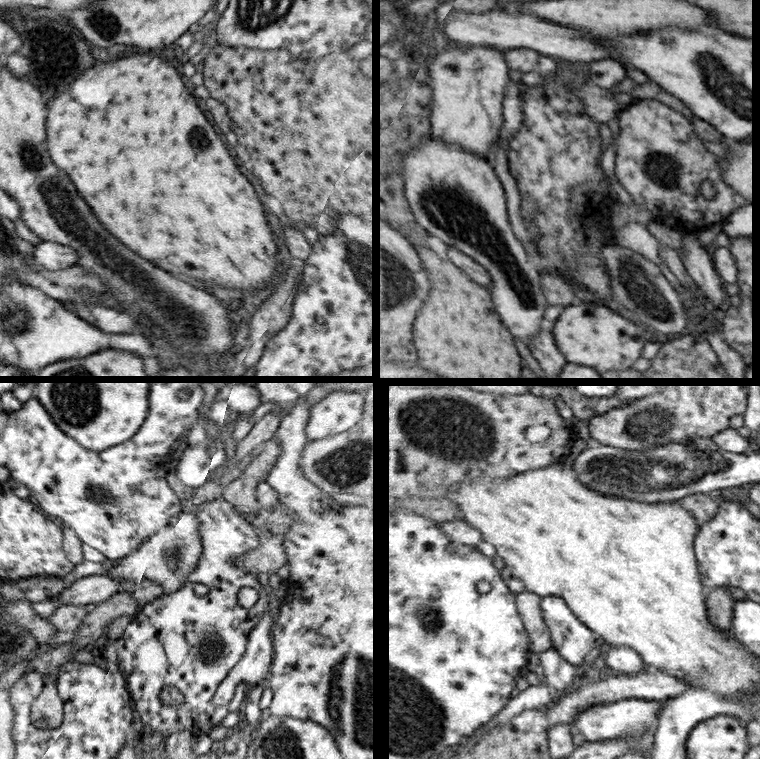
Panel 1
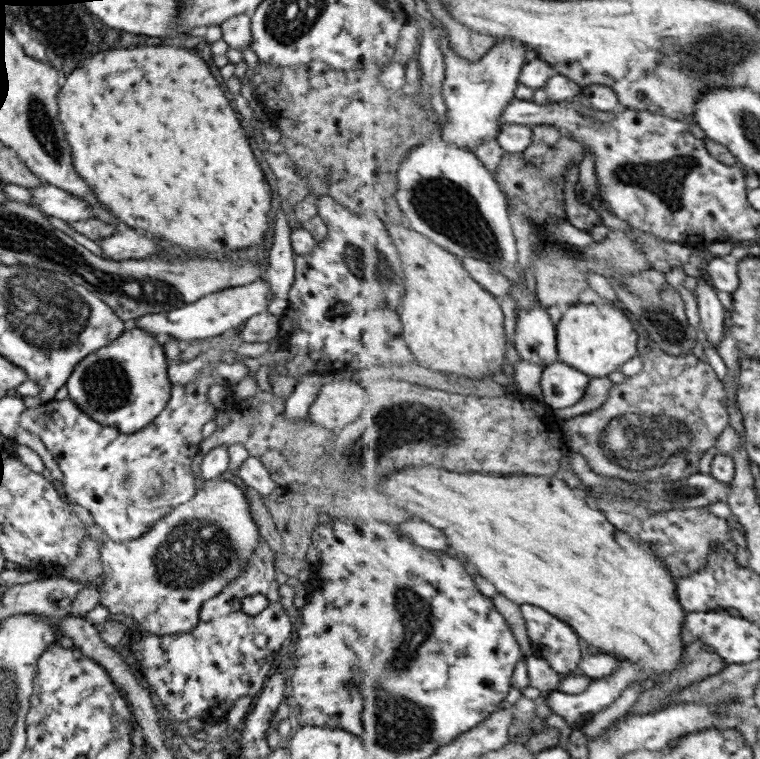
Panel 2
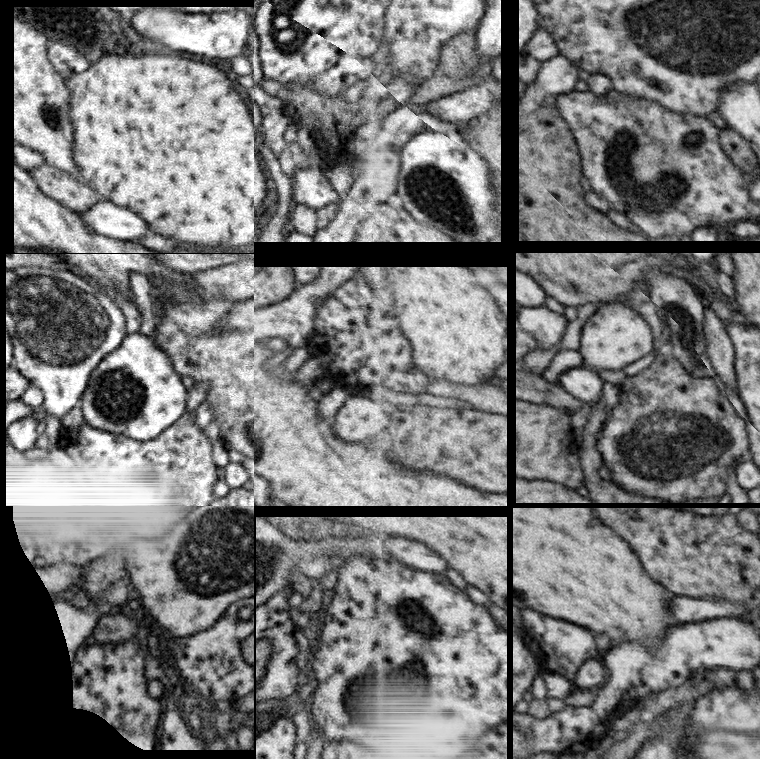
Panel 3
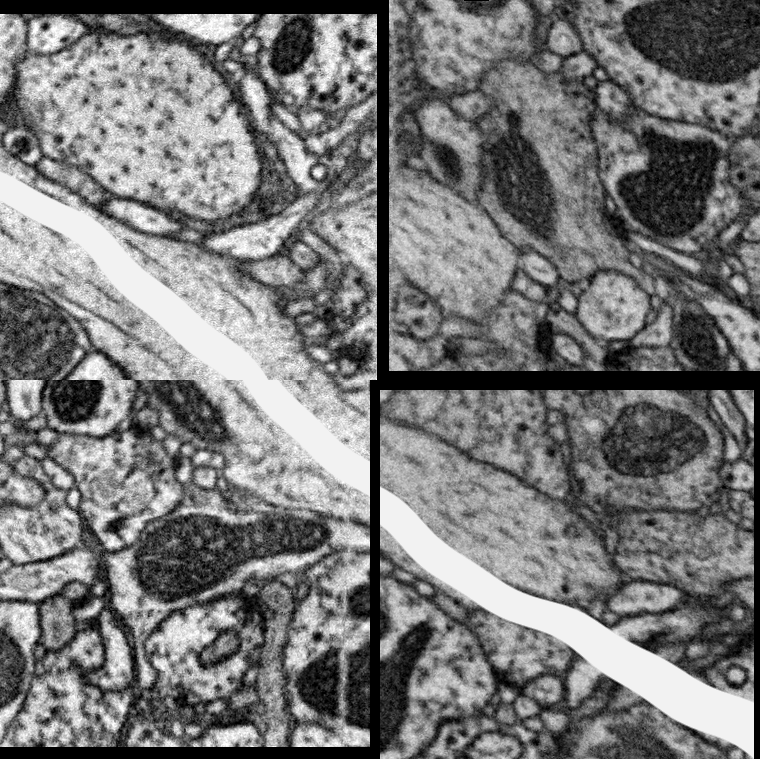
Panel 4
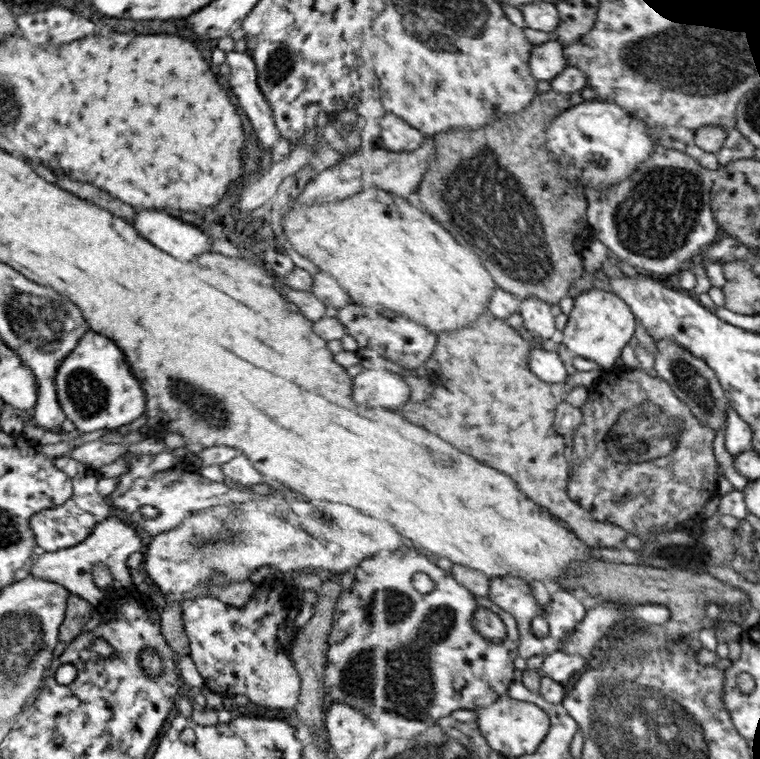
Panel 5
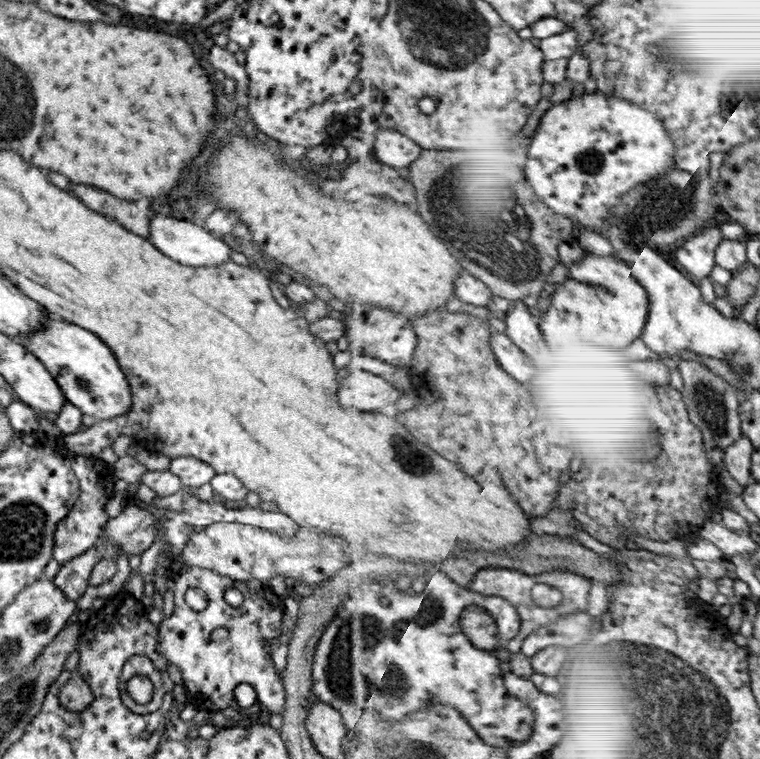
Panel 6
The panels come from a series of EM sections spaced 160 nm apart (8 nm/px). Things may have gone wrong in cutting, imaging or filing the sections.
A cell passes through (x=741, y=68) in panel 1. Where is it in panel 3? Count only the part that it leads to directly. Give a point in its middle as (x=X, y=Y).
(x=746, y=108)

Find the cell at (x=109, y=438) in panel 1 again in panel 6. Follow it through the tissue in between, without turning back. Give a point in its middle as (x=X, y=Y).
(x=91, y=379)

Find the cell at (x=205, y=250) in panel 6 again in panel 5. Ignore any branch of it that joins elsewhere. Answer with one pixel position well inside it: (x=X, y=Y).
(x=166, y=231)

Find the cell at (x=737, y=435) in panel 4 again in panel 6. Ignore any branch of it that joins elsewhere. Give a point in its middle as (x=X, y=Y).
(x=740, y=456)

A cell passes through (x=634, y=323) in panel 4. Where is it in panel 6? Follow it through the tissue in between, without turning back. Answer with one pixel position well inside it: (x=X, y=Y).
(x=585, y=326)

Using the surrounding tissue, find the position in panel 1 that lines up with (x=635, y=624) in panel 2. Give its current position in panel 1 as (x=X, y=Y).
(x=643, y=605)

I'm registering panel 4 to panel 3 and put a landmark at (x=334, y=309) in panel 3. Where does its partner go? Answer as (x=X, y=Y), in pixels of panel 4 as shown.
(x=331, y=285)

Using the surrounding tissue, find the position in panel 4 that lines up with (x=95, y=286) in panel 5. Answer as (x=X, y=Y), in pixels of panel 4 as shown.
(x=81, y=303)

